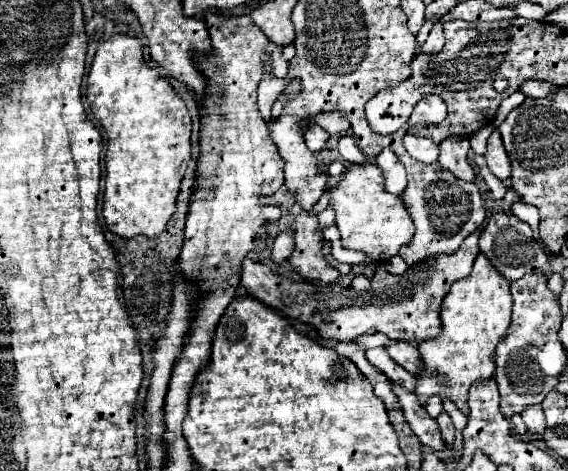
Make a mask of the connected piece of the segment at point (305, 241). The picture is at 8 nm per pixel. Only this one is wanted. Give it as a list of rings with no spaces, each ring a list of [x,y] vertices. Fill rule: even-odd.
[[[301,211],[295,217],[295,251],[289,257],[289,265],[301,273],[301,277],[309,281],[323,281],[323,283],[335,283],[339,279],[339,271],[331,267],[323,253],[323,235],[319,231],[319,221],[315,215],[309,215],[307,211]]]

